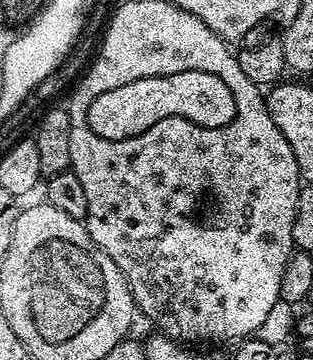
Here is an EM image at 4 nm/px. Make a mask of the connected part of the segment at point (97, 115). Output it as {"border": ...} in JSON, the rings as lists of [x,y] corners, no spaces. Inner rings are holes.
{"border":[[[175,71],[171,75],[155,75],[147,79],[135,79],[131,83],[123,83],[114,87],[111,91],[103,91],[95,99],[95,103],[89,105],[87,121],[91,131],[108,141],[122,141],[131,139],[132,136],[142,135],[148,128],[165,119],[178,117],[190,120],[193,124],[199,124],[207,128],[223,127],[235,119],[237,108],[235,107],[235,95],[231,95],[231,87],[219,79],[211,71]]]}

